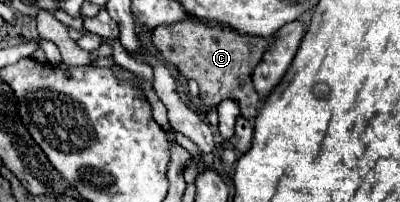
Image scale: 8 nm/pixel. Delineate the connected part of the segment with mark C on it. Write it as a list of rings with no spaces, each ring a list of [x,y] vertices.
[[[183,20],[171,26],[158,26],[152,32],[152,41],[167,64],[175,66],[187,80],[195,80],[197,84],[207,86],[209,106],[233,98],[239,100],[241,114],[247,120],[257,116],[259,94],[251,84],[251,74],[261,62],[263,54],[273,46],[275,36],[269,36],[269,40],[241,36],[235,32],[225,32],[221,28],[207,28],[193,20]]]

